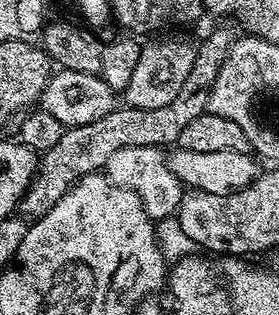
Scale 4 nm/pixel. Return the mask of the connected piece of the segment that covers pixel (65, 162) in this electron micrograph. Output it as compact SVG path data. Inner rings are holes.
M218 27L203 43L199 42L194 68L188 79L184 81L183 88L172 101L168 102L168 105L156 109L118 105L98 121L65 128L60 141L56 141L52 149L41 152L38 173L18 203L18 211L27 220L39 219L41 215L48 213L48 209L52 209L52 205L56 205L56 201L60 201L60 197L64 197L64 193L68 193L78 180L85 175L101 172L105 168L108 157L114 156L120 149L128 149L128 145L165 148L166 143L177 144L180 133L186 126L196 121L196 117L207 114L210 90L235 38L235 32L230 32L226 27Z

